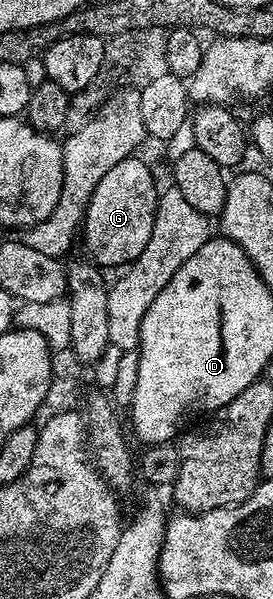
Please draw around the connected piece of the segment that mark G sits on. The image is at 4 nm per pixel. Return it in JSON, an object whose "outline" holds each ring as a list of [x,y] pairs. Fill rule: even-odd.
{"outline":[[[135,155],[116,163],[100,179],[86,204],[82,224],[84,245],[87,256],[101,268],[121,268],[135,261],[152,235],[160,195],[149,167],[140,158]]]}

